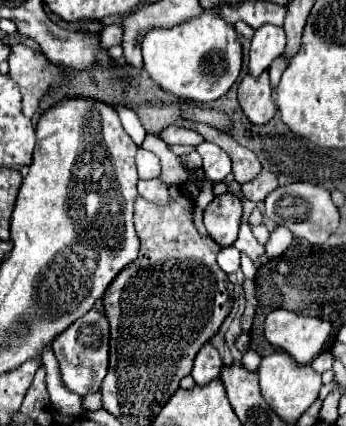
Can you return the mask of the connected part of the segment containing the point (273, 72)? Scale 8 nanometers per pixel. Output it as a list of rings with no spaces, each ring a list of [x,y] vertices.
[[[282,58],[278,60],[274,60],[274,64],[268,68],[268,72],[270,72],[270,84],[272,84],[272,88],[276,90],[276,86],[278,86],[278,82],[280,82],[280,76],[282,76],[282,72],[286,70],[286,64],[288,62],[282,62]]]

